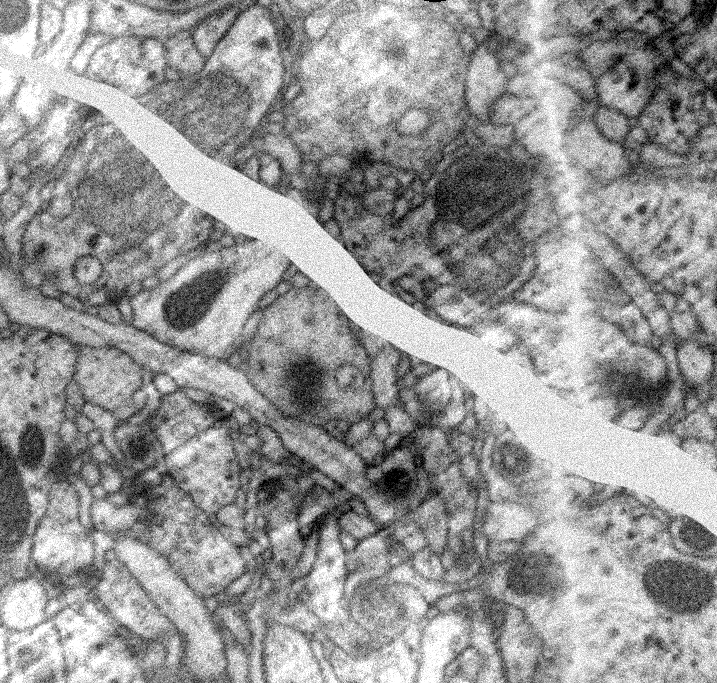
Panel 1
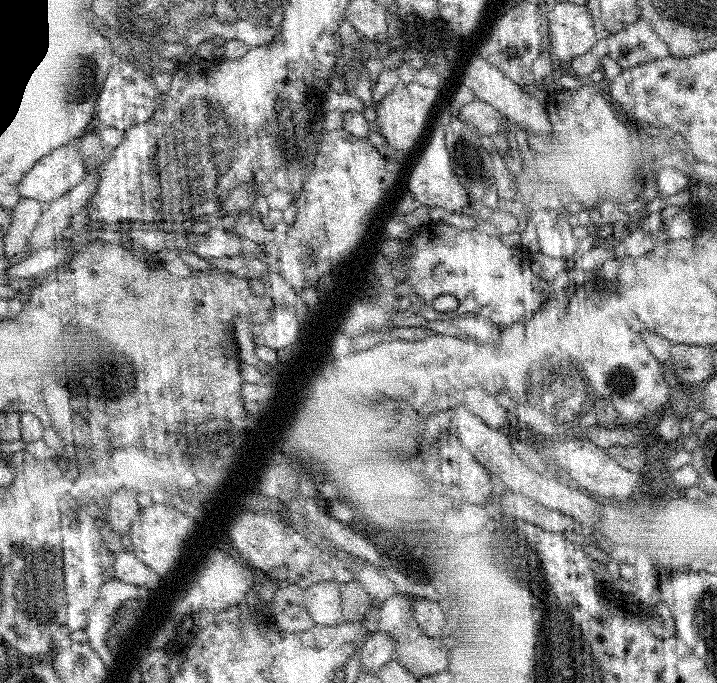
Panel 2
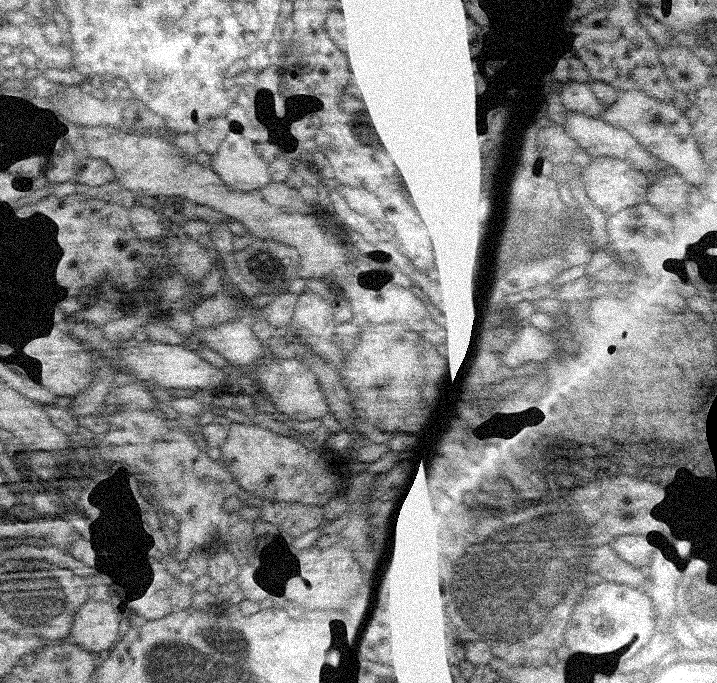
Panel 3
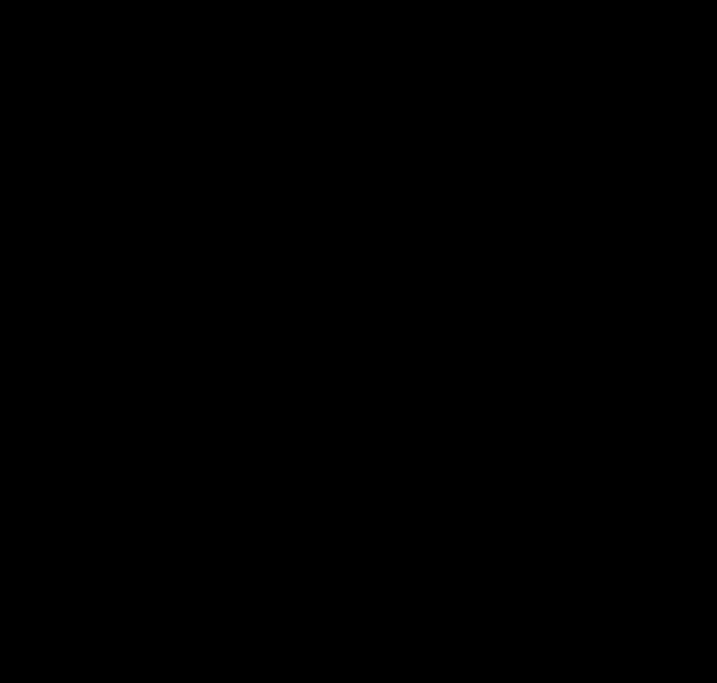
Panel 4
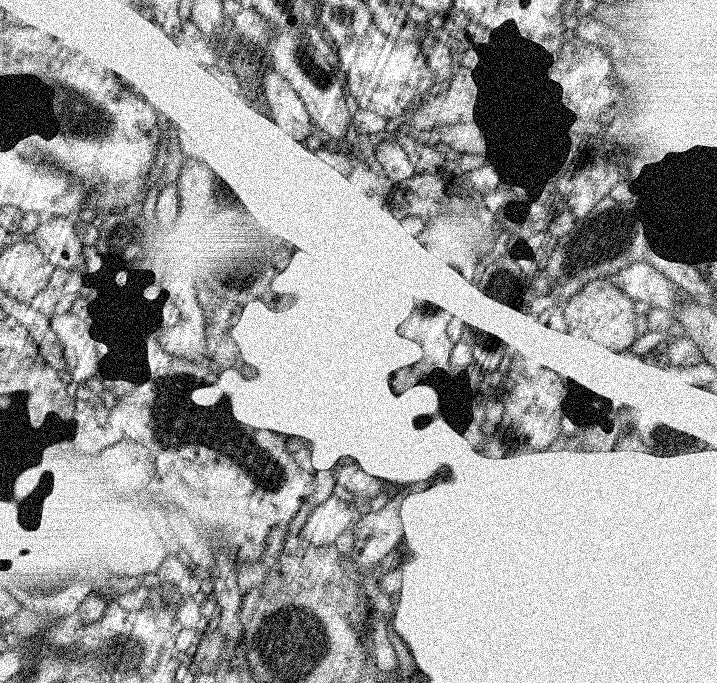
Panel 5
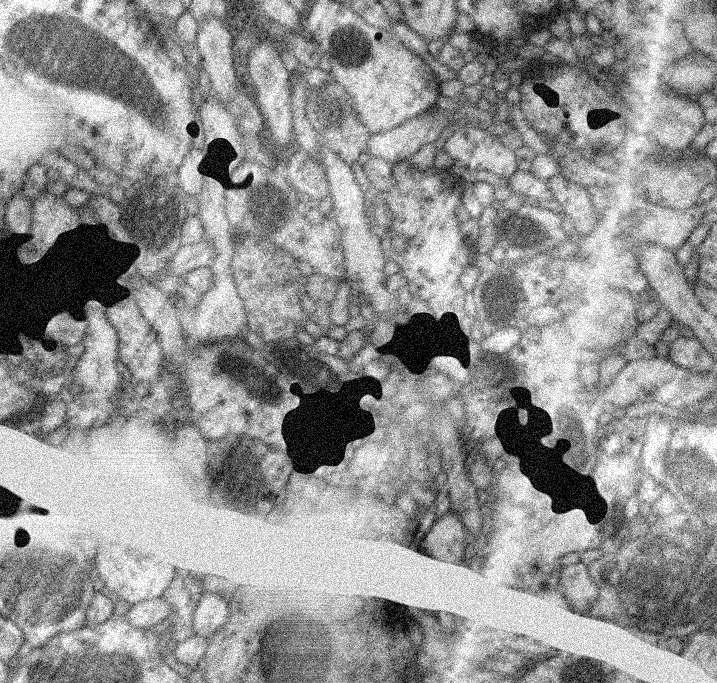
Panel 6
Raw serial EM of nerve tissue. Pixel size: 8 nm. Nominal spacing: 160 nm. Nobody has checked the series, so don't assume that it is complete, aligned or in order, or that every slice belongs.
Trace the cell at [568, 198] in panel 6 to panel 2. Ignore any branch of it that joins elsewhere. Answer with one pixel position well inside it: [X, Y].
[486, 119]

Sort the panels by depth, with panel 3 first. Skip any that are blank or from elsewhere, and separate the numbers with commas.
3, 1, 2, 6, 5

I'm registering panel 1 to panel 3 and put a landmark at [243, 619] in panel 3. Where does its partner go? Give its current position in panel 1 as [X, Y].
[56, 429]

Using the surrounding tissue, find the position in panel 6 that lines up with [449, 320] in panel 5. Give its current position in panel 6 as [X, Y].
[463, 293]

